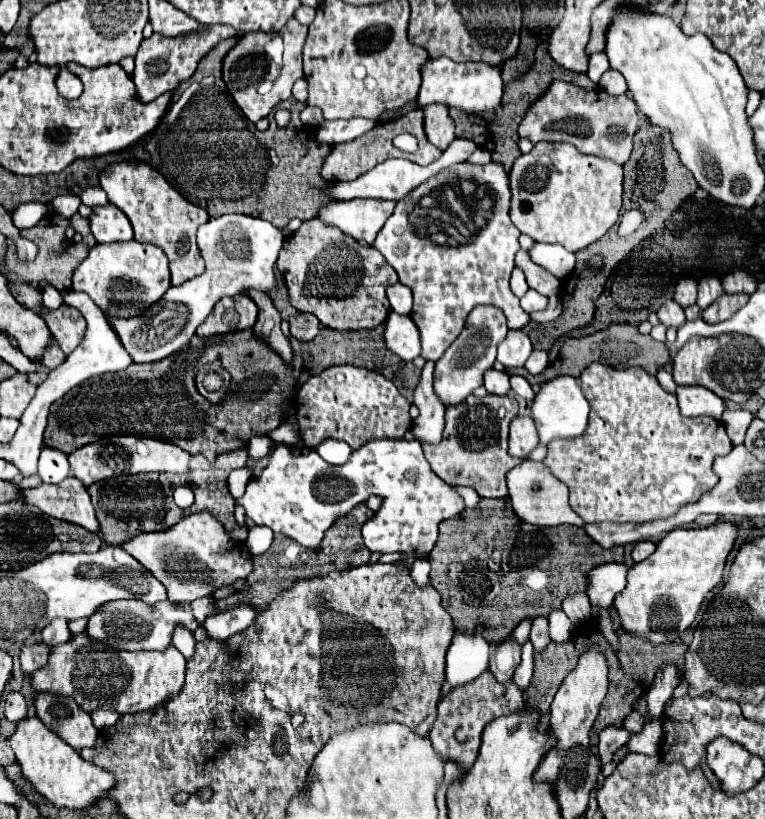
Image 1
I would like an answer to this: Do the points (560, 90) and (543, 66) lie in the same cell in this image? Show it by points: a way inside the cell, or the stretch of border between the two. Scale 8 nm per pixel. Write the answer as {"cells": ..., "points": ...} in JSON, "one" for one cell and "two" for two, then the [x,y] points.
{"cells":"two","points":[[519,126],[530,105],[544,94],[544,91],[546,91],[552,81],[566,80],[586,89],[593,89],[598,86]]}

